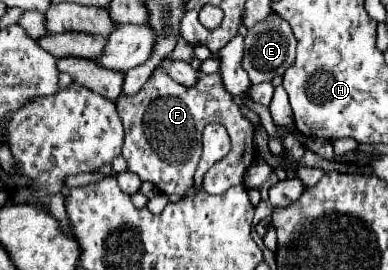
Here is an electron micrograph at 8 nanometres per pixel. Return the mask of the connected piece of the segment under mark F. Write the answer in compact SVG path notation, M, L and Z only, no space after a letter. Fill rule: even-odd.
M155 71L137 95L121 95L115 101L115 105L125 127L123 157L129 163L129 171L139 175L141 181L153 183L165 195L185 197L187 191L193 189L193 175L201 151L201 133L209 123L223 125L231 137L231 151L225 157L227 167L219 173L219 193L229 189L229 183L231 187L239 185L243 181L247 167L255 159L253 125L247 117L241 115L239 105L225 91L221 77L217 77L217 73L201 73L197 85L185 89L185 85L175 83L169 75Z

